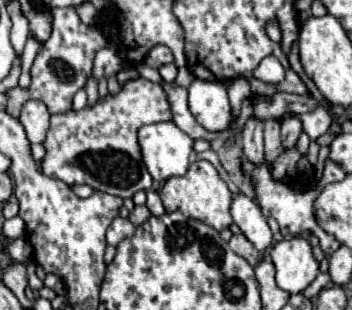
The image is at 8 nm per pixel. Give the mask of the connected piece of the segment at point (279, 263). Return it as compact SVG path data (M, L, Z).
M303 238L277 242L269 256L277 270L277 286L289 294L303 292L319 274L319 264L311 254L311 244Z

